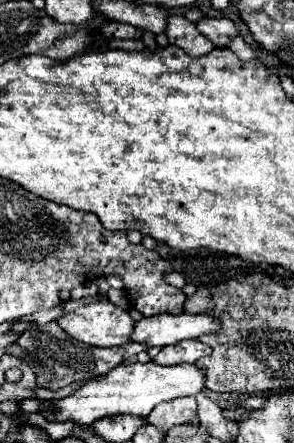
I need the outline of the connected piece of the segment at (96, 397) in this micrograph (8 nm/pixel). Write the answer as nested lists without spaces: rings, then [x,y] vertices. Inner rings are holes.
[[[155,362],[119,364],[117,368],[113,368],[113,372],[107,372],[97,380],[89,380],[73,396],[49,402],[51,406],[57,406],[59,412],[55,414],[45,412],[45,418],[51,422],[73,420],[77,424],[93,424],[95,420],[117,414],[133,414],[145,418],[161,402],[181,396],[197,396],[203,390],[205,390],[205,374],[199,370],[197,364],[177,364],[177,366],[159,366]]]

